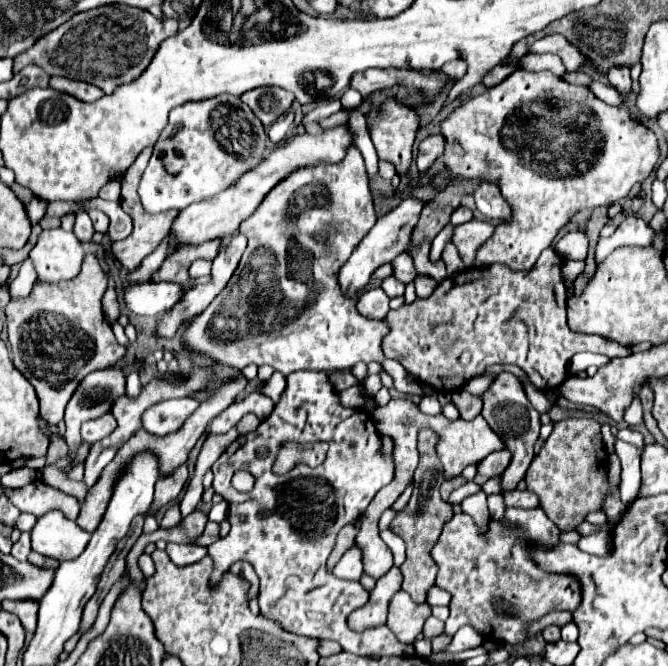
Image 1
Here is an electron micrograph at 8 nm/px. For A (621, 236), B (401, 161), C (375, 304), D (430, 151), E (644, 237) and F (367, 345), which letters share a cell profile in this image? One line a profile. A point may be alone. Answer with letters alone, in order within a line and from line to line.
A E
B
C
D
F

